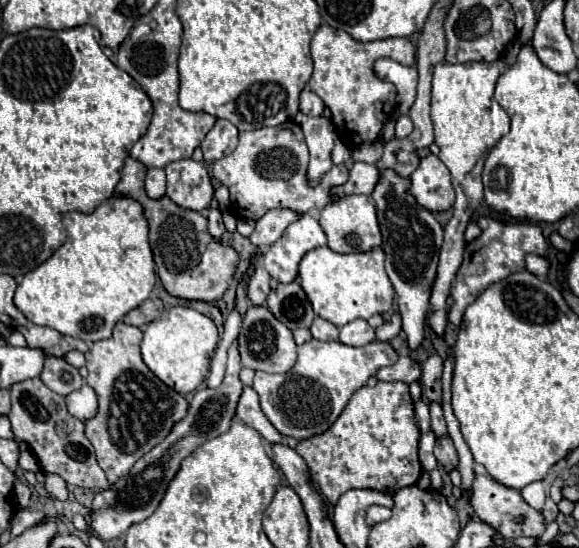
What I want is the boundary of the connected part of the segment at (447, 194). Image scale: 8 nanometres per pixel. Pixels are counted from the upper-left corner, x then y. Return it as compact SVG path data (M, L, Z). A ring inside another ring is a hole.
M436 155L424 157L420 167L410 175L410 195L430 213L442 213L452 207L454 187L450 171Z

